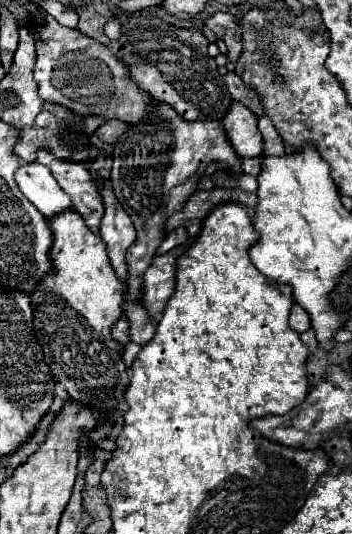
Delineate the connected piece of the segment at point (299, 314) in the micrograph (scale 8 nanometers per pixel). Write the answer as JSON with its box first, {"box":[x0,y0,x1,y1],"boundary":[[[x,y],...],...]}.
{"box":[289,303,311,333],"boundary":[[[295,303],[293,309],[291,309],[291,315],[289,315],[289,327],[297,333],[303,333],[307,329],[311,329],[311,317]]]}

